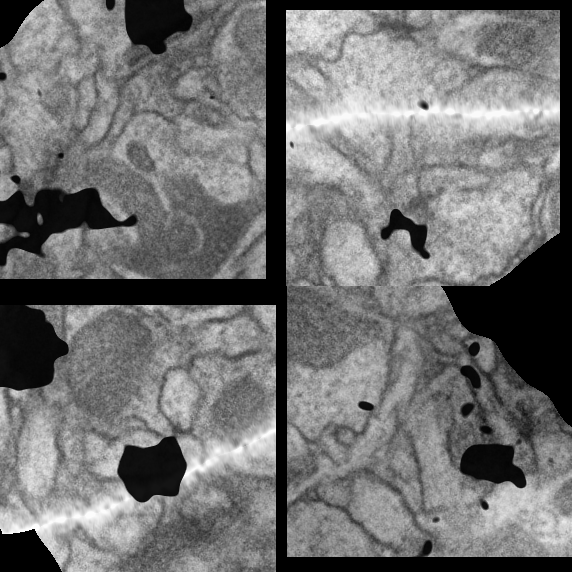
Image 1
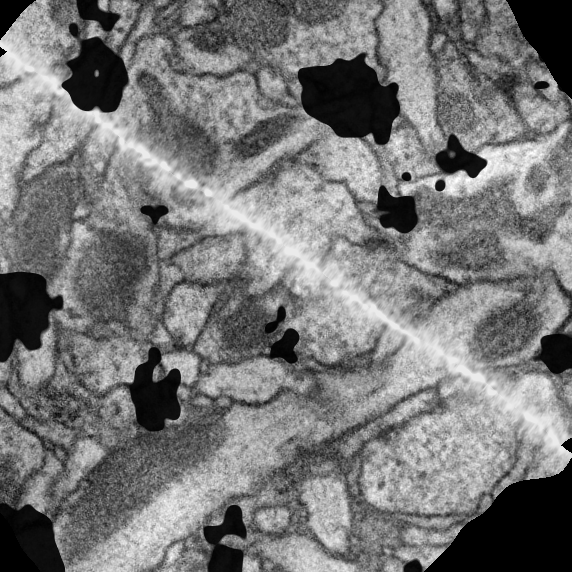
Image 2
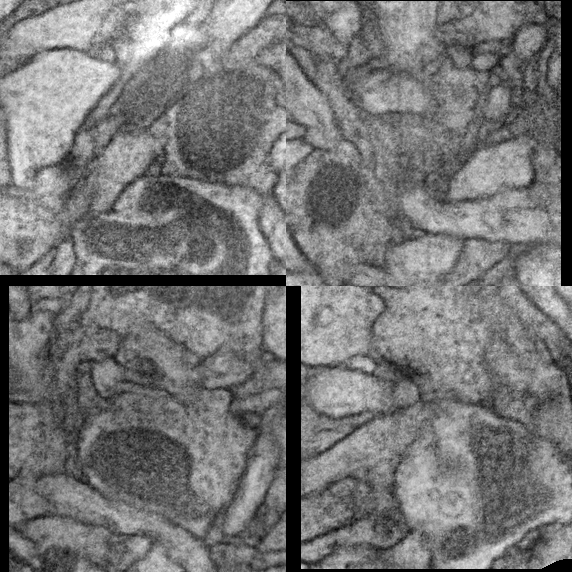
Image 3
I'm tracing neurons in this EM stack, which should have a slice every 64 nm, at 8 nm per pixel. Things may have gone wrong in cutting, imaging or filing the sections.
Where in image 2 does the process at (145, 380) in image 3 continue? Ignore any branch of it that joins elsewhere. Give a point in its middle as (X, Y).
(206, 47)

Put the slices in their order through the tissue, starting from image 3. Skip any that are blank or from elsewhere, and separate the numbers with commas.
3, 1, 2

